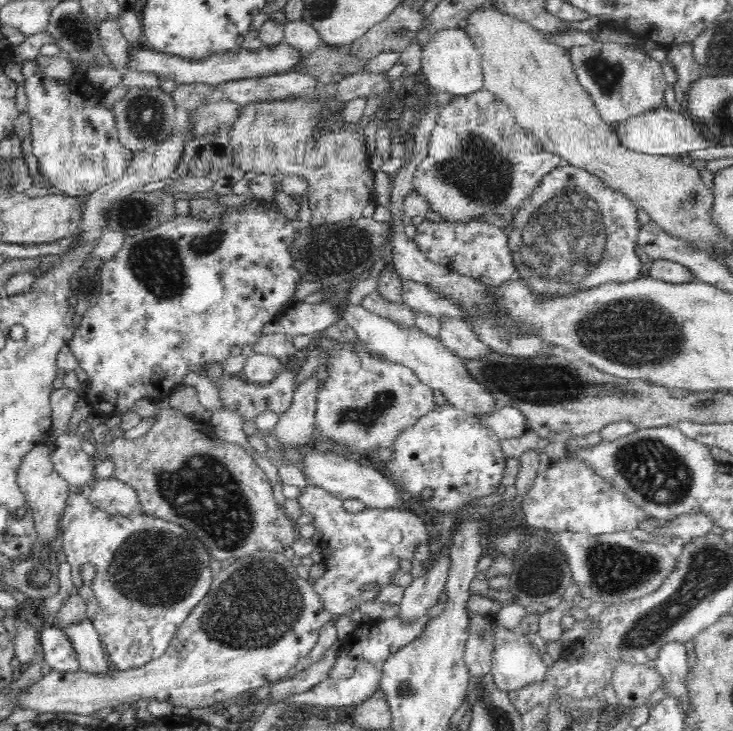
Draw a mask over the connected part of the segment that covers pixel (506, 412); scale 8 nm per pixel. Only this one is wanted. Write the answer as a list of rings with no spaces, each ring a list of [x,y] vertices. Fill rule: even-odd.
[[[512,406],[495,407],[488,413],[474,416],[483,428],[488,428],[499,440],[520,437],[529,430],[523,415]]]

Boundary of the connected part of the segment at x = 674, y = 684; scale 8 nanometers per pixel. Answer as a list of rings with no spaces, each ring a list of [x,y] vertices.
[[[679,640],[666,641],[657,651],[656,667],[665,680],[665,688],[670,690],[670,696],[689,698],[684,690],[684,674],[688,672],[688,648]]]

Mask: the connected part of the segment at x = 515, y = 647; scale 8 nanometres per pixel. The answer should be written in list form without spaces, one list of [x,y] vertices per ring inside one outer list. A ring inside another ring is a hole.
[[[497,627],[491,670],[500,690],[511,693],[532,682],[543,681],[548,676],[549,667],[526,634],[514,634]]]

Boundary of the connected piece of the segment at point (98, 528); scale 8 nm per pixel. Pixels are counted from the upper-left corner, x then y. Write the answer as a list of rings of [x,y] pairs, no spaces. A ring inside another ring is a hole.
[[[71,492],[61,516],[58,534],[62,538],[62,550],[72,567],[76,586],[83,585],[80,572],[84,564],[92,564],[96,570],[91,583],[98,601],[93,623],[99,632],[107,660],[116,670],[144,666],[162,656],[184,621],[191,616],[192,610],[207,596],[217,575],[210,568],[210,562],[214,559],[210,546],[178,522],[141,510],[132,510],[130,514],[108,514],[90,505],[85,493],[76,495]]]

